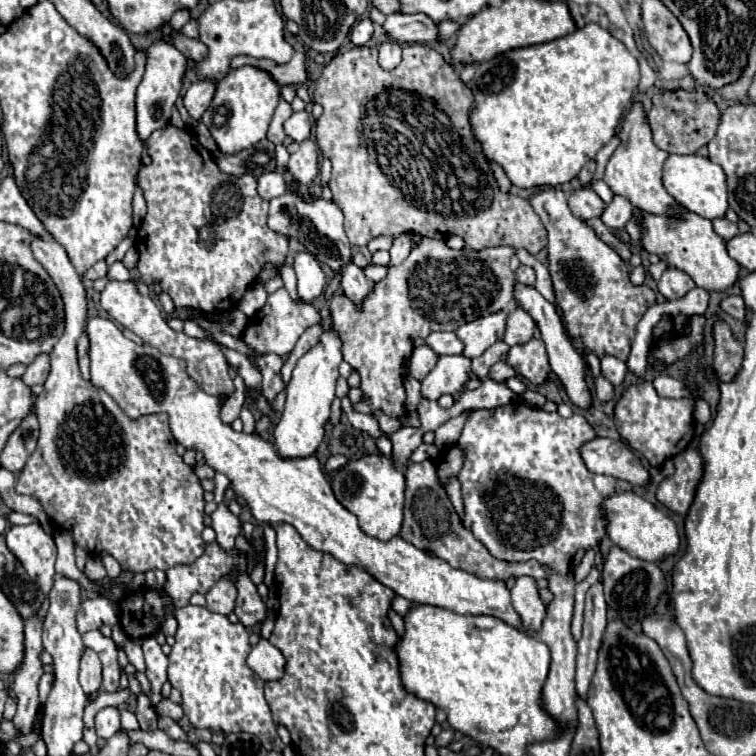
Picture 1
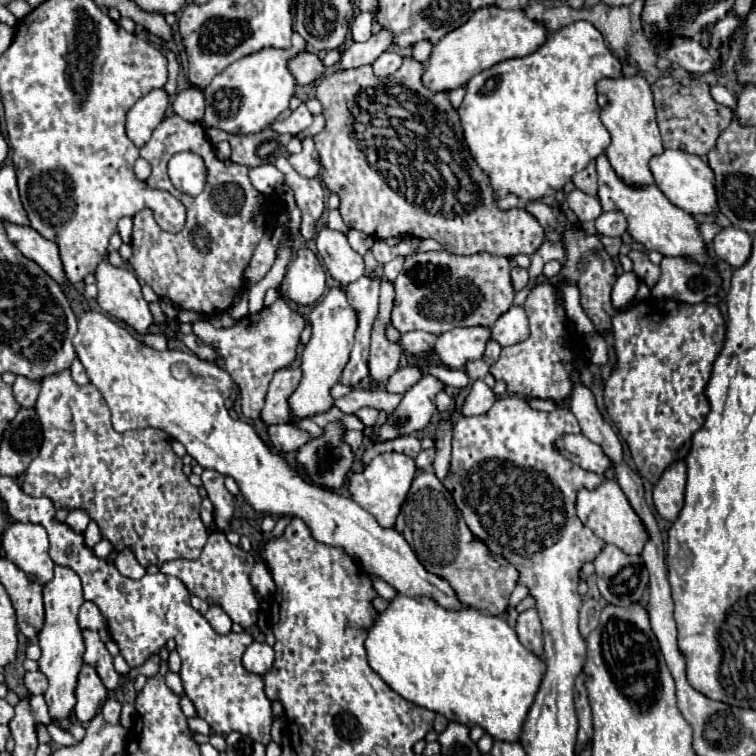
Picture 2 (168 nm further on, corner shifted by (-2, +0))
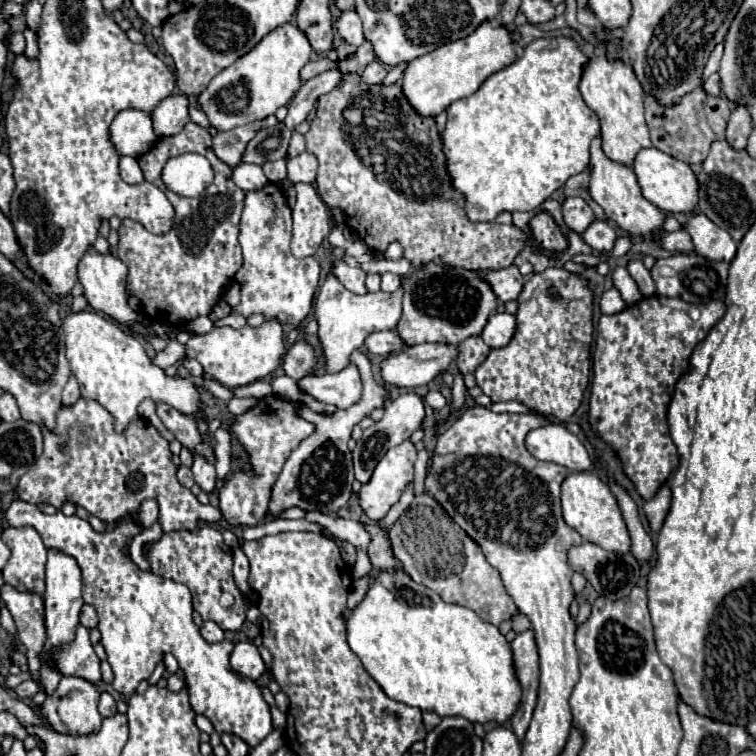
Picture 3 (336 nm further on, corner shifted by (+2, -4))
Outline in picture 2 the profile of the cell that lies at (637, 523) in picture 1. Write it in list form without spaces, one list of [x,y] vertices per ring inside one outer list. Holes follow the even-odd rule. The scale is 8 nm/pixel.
[[[603,480],[593,490],[581,488],[577,492],[577,516],[601,540],[621,548],[625,554],[641,554],[641,550],[647,542],[647,532],[645,532],[639,516],[635,514],[635,510],[631,508],[627,496],[623,494],[623,490],[619,488],[619,484],[615,480]]]

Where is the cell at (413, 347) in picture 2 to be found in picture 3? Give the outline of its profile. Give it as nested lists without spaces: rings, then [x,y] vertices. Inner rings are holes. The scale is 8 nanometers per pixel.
[[[395,330],[375,332],[375,334],[367,336],[367,340],[365,340],[367,352],[371,352],[371,354],[383,354],[383,356],[399,352],[399,350],[403,350],[403,346],[405,346],[405,342],[397,336]]]

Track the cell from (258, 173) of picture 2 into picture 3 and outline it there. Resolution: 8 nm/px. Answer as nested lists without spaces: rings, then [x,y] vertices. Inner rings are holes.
[[[237,164],[233,168],[233,182],[243,190],[243,192],[249,192],[249,190],[261,190],[263,186],[269,184],[267,176],[263,174],[263,168],[261,166],[255,166],[255,164]]]

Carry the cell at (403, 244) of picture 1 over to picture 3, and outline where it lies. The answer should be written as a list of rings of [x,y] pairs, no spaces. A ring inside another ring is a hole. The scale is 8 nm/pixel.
[[[385,272],[381,276],[381,290],[383,292],[395,292],[399,286],[401,286],[401,276],[391,274],[391,272]]]

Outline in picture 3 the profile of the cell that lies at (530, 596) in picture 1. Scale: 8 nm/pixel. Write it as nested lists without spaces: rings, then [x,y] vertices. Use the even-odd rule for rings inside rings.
[[[525,630],[517,634],[517,638],[511,642],[511,650],[515,658],[517,678],[523,686],[523,700],[517,714],[511,720],[511,728],[515,736],[521,740],[531,722],[531,714],[537,702],[537,688],[539,688],[539,654],[537,654],[533,630]]]

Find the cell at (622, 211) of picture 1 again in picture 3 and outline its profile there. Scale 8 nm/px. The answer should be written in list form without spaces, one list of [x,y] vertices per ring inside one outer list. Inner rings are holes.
[[[595,220],[583,232],[583,240],[597,252],[609,252],[617,240],[617,232],[607,220]]]

